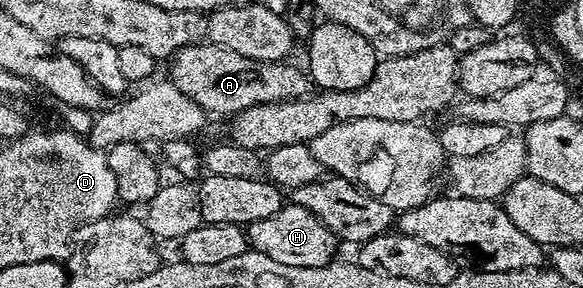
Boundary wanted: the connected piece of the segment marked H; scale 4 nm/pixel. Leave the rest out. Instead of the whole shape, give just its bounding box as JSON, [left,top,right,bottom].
[247,202,339,268]

